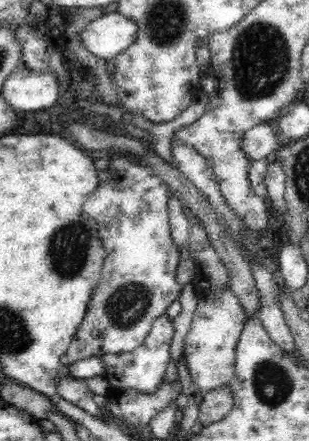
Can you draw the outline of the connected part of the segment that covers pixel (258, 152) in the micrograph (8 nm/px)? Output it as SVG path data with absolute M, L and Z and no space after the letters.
M268 123L256 124L248 132L245 132L240 143L249 162L265 160L271 152L282 149L278 142L278 135Z

